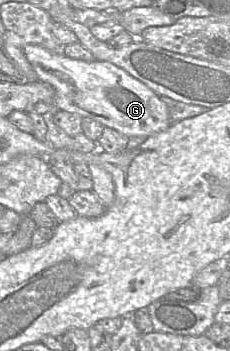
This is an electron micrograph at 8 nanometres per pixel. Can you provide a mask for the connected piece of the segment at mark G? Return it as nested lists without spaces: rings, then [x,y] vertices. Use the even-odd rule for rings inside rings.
[[[26,45],[23,52],[33,67],[38,81],[50,84],[59,111],[76,113],[100,122],[123,135],[149,137],[170,126],[169,110],[147,85],[121,67],[108,61],[84,61],[55,53],[39,45]]]

